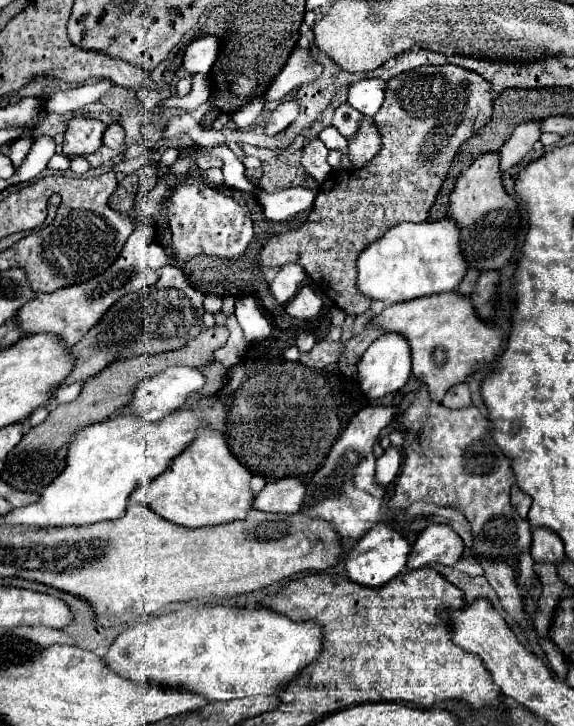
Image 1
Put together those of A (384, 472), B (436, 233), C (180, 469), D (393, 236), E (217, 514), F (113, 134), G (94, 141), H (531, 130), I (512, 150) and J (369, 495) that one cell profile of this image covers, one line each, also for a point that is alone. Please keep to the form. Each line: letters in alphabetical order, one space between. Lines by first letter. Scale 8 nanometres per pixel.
A
B D
C E
F
G
H I
J

